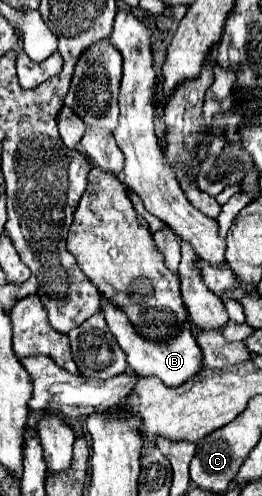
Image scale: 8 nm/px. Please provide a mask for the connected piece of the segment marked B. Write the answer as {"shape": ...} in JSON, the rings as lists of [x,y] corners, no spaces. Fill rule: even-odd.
{"shape":[[[102,302],[102,314],[106,320],[108,330],[114,334],[114,338],[118,340],[120,348],[126,354],[126,360],[130,364],[130,368],[136,372],[136,376],[158,376],[164,384],[168,386],[178,386],[184,384],[190,376],[196,376],[198,370],[202,368],[202,350],[198,348],[192,332],[188,328],[182,328],[174,340],[146,340],[144,336],[138,336],[136,328],[132,326],[132,322],[128,320],[128,316],[122,312],[120,306],[112,304],[112,302]]]}

